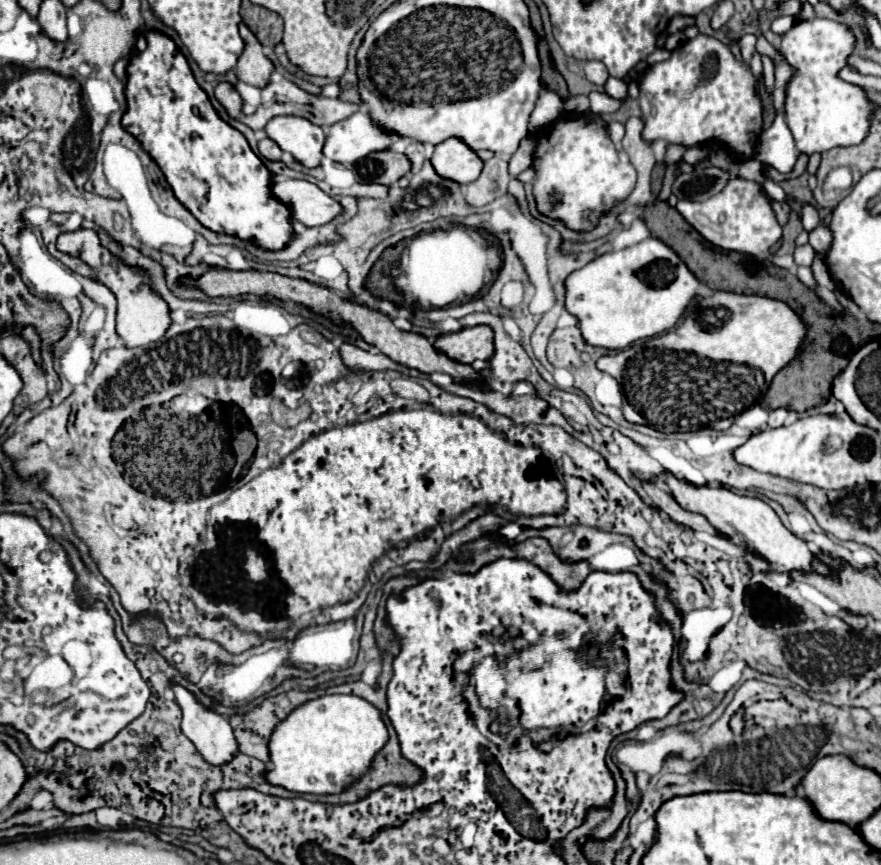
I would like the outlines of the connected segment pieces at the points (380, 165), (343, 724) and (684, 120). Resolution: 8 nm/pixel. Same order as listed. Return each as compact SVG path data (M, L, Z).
M384 150L364 158L364 164L358 166L358 182L378 182L390 186L410 170L412 162L406 154Z
M320 696L294 708L272 732L268 750L272 770L264 772L268 784L298 794L334 794L356 782L372 756L386 744L388 730L382 714L358 696Z
M698 34L692 40L686 40L680 48L672 52L672 56L660 64L650 66L640 80L640 108L644 118L642 136L650 142L664 138L666 142L678 142L686 146L696 146L718 138L730 146L742 158L750 158L754 152L754 144L758 134L762 132L762 102L756 96L754 78L746 64L734 60L728 46L712 36Z

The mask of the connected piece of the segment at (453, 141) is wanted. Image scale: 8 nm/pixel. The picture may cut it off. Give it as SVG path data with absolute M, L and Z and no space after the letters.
M448 138L436 144L430 162L440 176L456 180L458 184L470 184L484 168L484 160L480 160L478 154L460 138Z

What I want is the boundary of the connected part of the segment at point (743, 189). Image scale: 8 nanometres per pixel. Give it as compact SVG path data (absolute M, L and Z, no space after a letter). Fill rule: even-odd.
M738 176L728 184L728 188L724 188L724 192L708 198L706 202L678 200L676 208L710 244L724 250L766 258L772 244L782 238L782 226L776 220L770 196L756 180L746 180Z

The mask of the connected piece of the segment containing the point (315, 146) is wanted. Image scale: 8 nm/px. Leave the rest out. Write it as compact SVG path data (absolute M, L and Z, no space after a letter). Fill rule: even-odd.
M276 116L266 124L264 132L306 168L320 166L324 158L322 148L326 142L326 132L322 126L302 116Z

